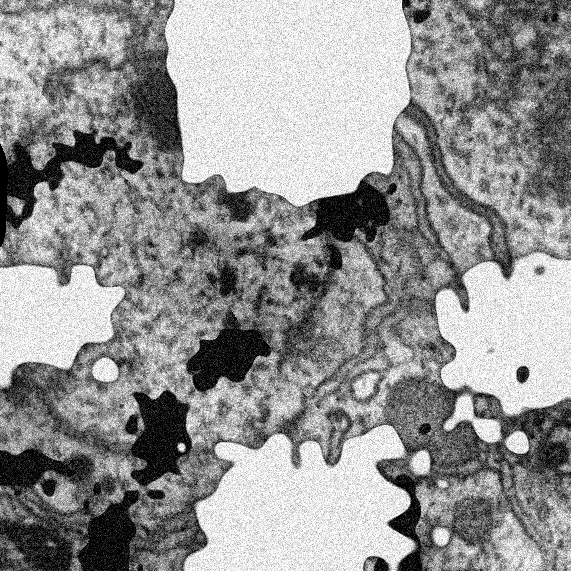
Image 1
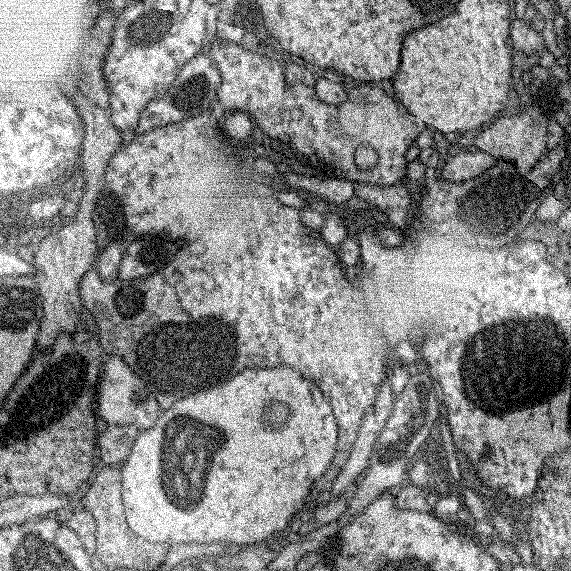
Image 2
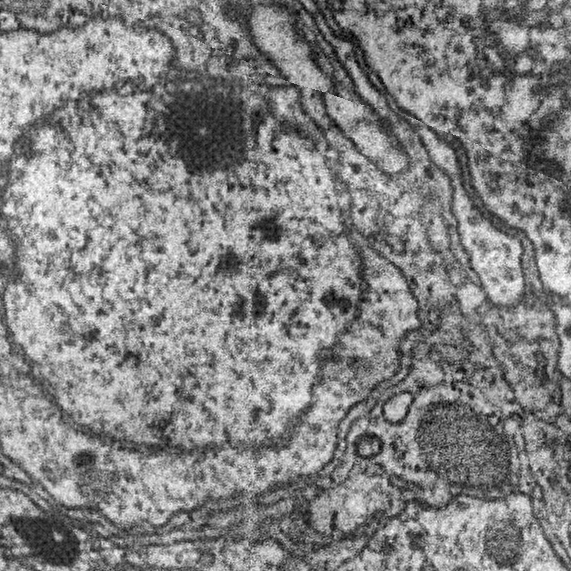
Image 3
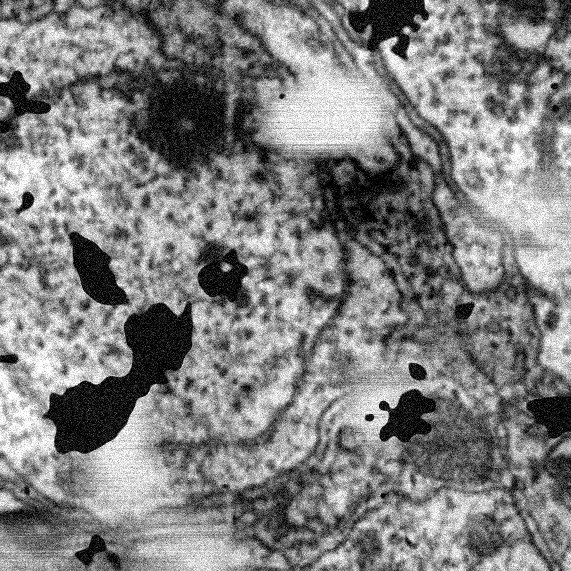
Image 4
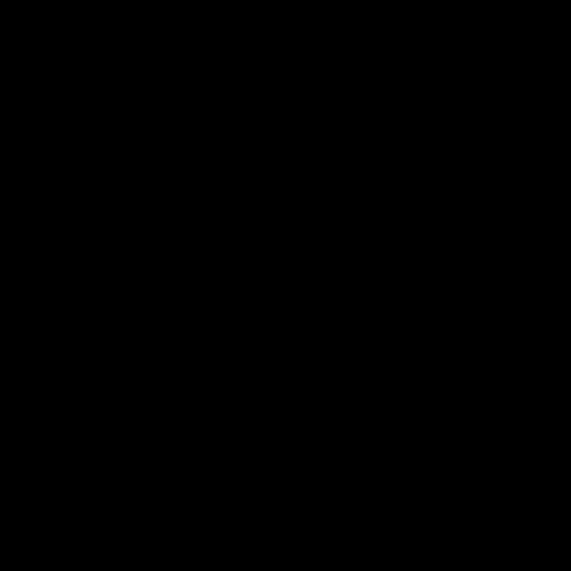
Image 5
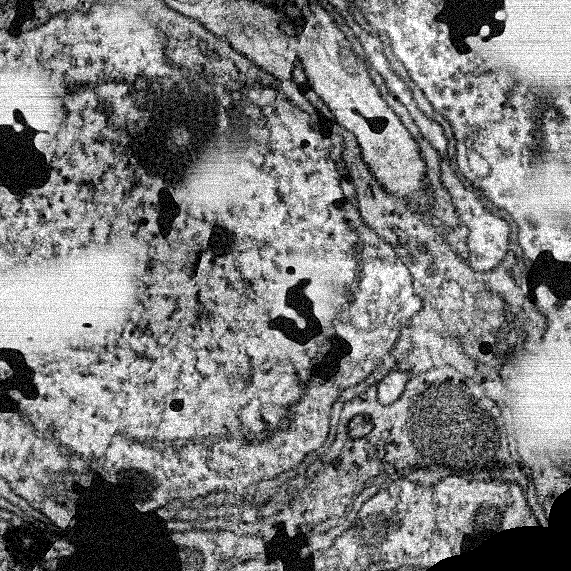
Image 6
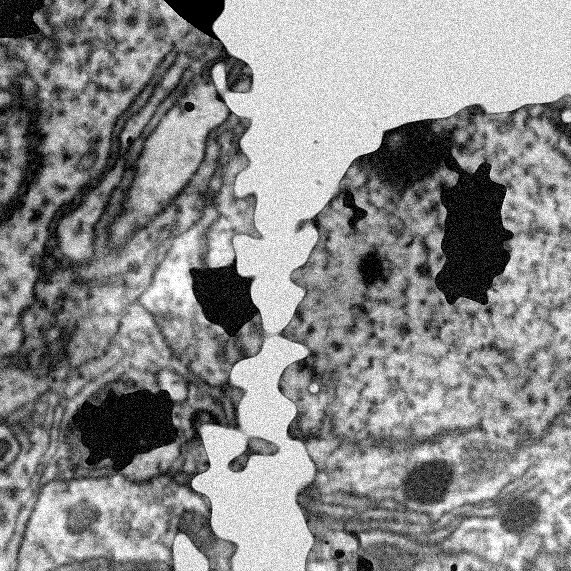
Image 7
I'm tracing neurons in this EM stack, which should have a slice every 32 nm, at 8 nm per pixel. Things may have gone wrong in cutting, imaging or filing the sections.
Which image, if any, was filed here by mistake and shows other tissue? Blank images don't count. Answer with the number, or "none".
2

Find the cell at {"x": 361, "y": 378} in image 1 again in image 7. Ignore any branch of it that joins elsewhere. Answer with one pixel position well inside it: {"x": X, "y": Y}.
{"x": 173, "y": 387}

